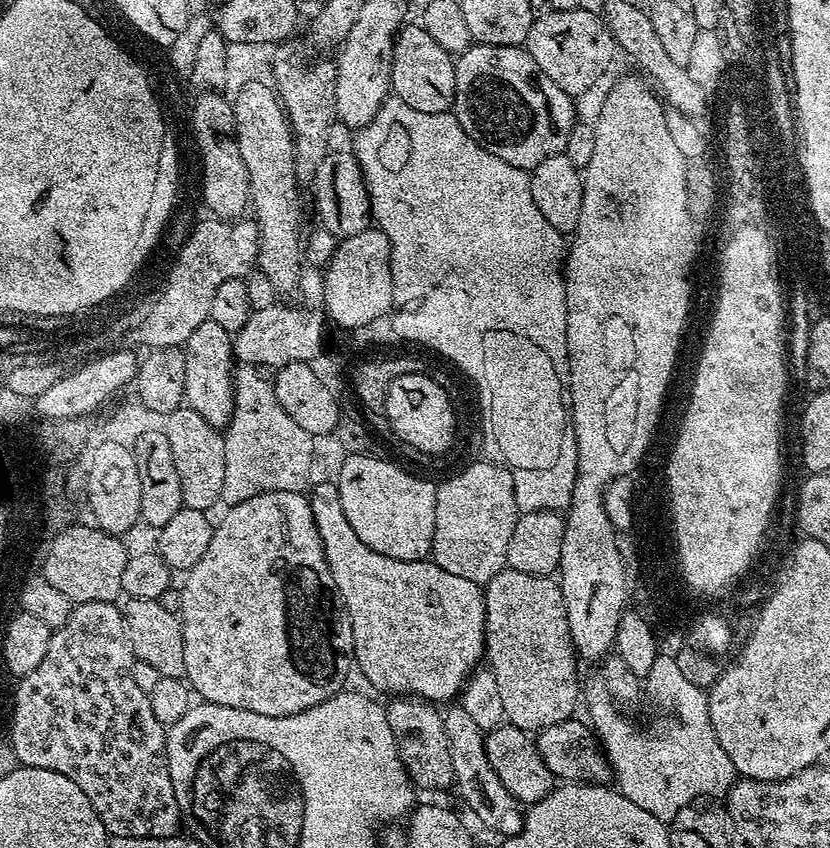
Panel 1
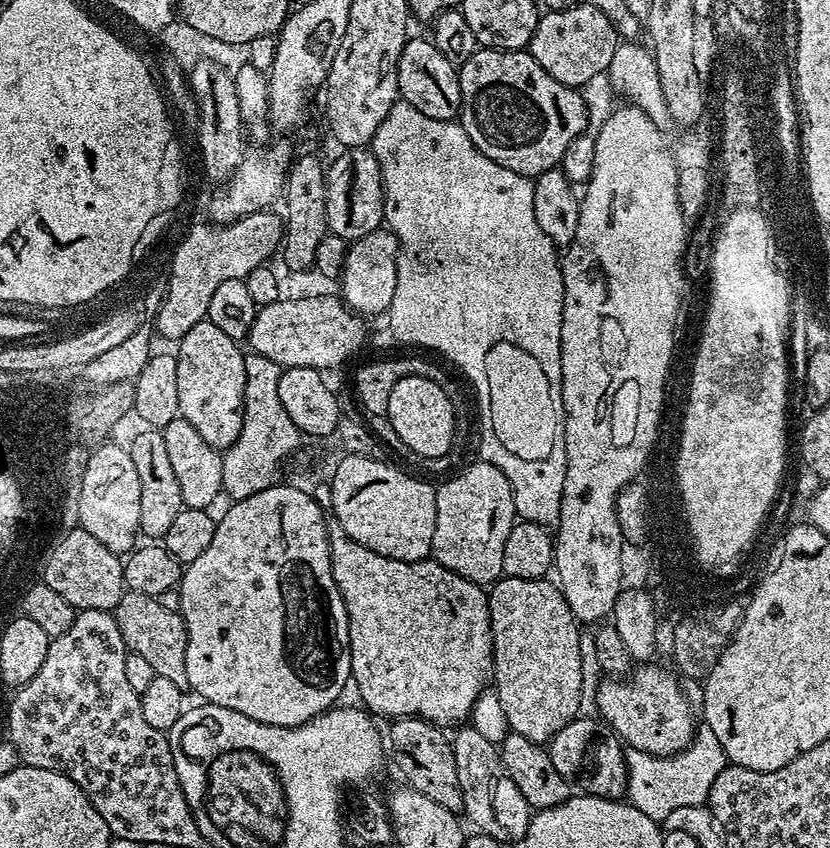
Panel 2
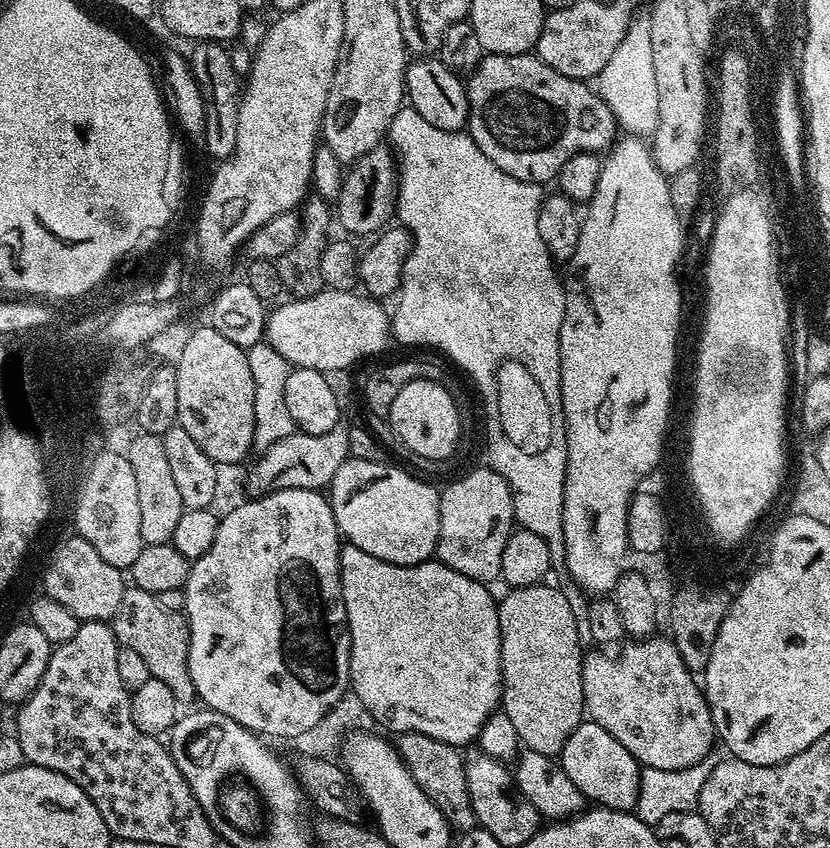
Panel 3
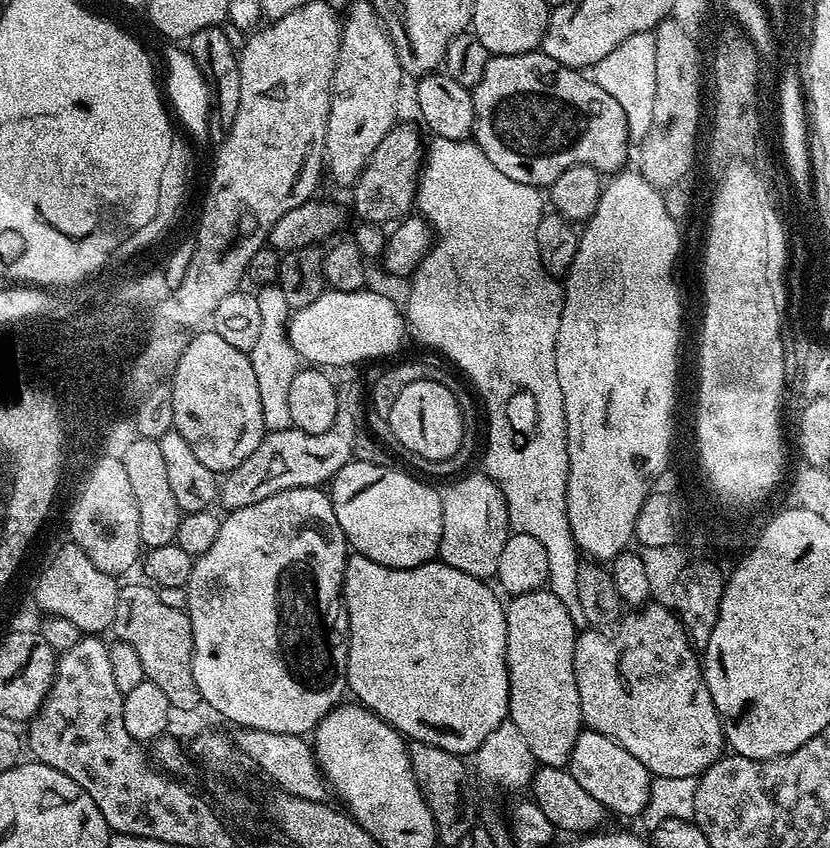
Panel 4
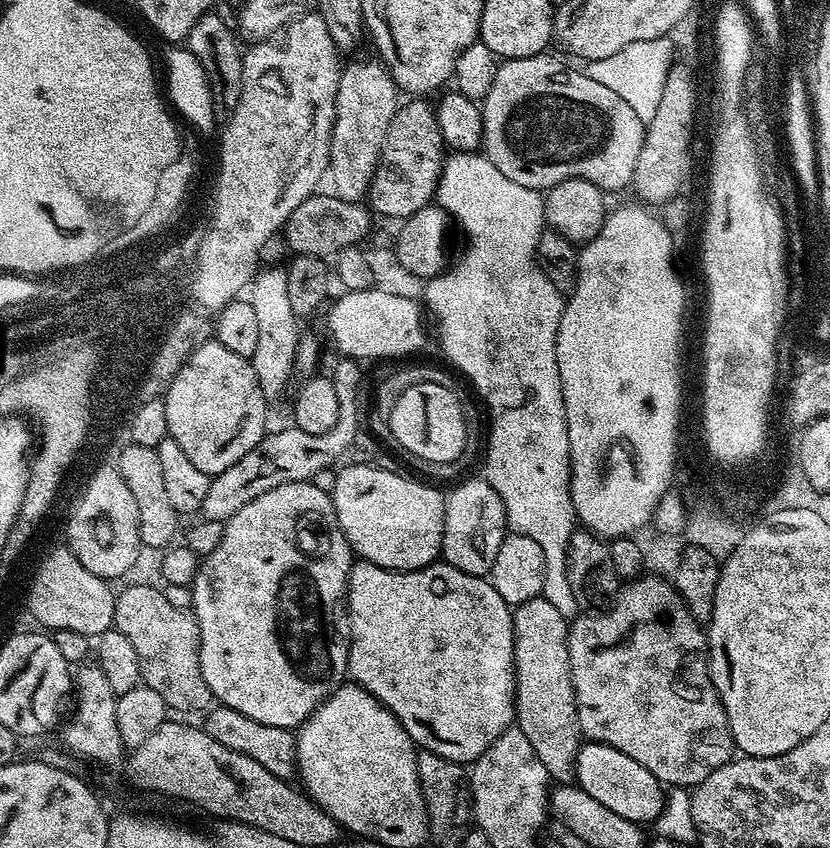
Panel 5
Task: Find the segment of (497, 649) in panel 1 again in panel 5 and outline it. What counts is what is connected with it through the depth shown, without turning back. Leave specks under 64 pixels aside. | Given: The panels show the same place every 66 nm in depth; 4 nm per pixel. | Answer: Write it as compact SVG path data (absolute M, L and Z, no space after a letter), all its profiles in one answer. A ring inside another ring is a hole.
M543 594L515 605L512 614L516 663L514 724L534 746L534 754L546 766L548 777L562 784L571 784L576 779L576 756L582 743L570 670L569 623L569 617L558 614L558 609L546 602Z

